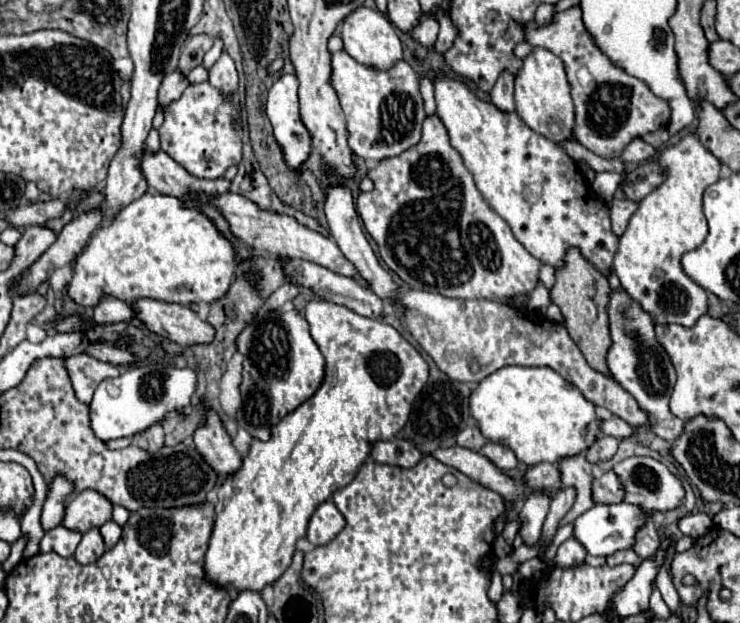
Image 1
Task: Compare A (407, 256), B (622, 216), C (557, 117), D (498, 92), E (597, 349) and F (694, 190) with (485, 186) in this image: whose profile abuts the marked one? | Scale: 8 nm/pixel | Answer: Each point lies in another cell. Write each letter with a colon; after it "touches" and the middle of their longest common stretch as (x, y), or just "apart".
A: touches (482, 194)
B: touches (610, 222)
C: touches (533, 129)
D: touches (501, 109)
E: touches (584, 257)
F: touches (615, 253)

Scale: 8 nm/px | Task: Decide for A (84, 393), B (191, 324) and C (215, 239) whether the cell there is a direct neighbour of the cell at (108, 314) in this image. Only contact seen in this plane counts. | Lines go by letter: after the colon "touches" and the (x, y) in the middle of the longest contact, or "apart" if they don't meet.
A: apart
B: touches (134, 309)
C: touches (114, 297)

